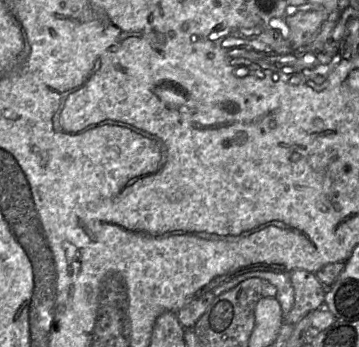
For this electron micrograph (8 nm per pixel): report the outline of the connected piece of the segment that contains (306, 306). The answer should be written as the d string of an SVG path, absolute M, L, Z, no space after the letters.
M293 270L289 275L294 289L294 304L284 317L284 323L295 325L307 314L324 307L328 287L314 273L306 270Z

